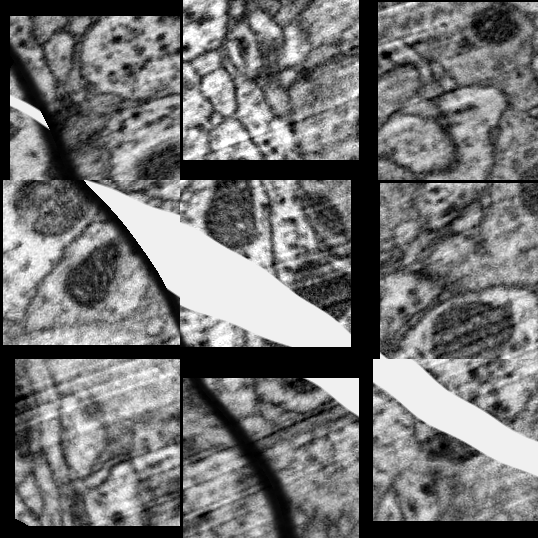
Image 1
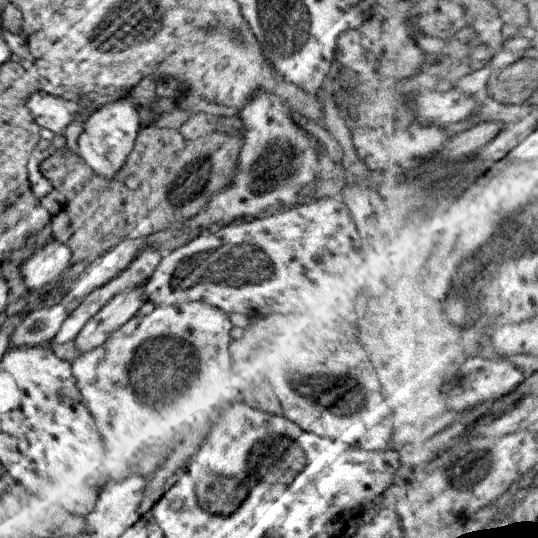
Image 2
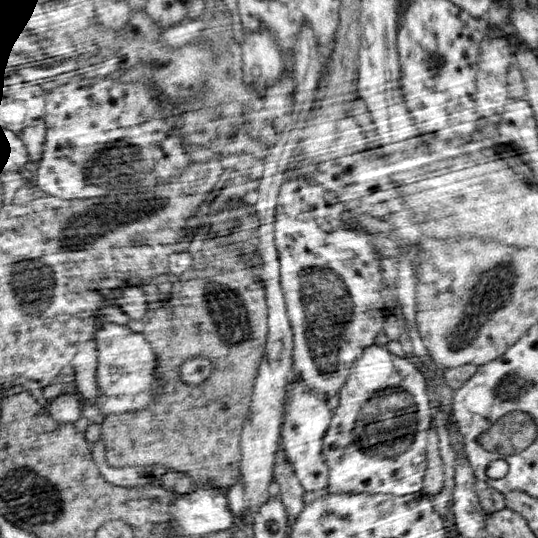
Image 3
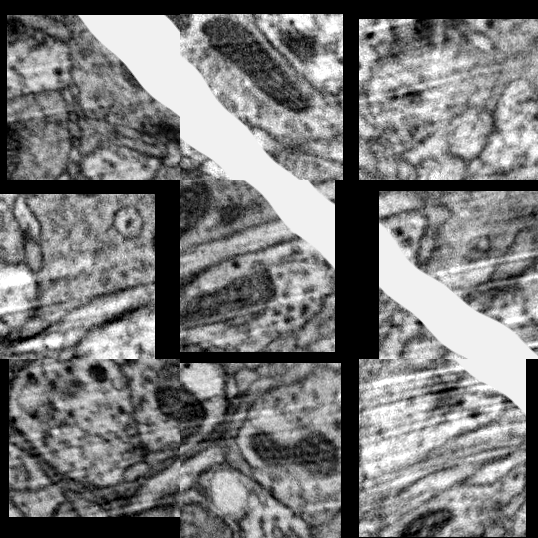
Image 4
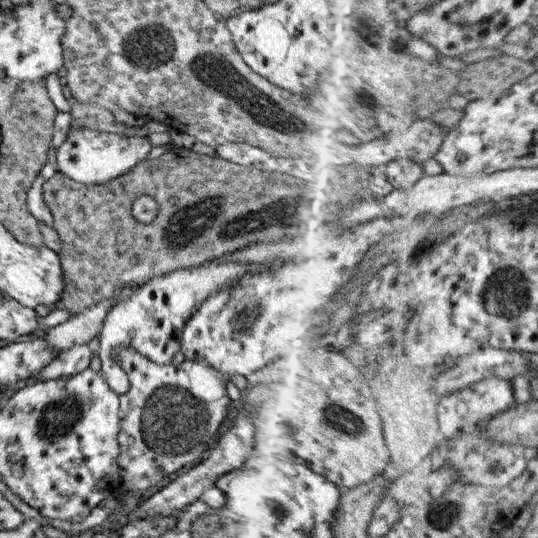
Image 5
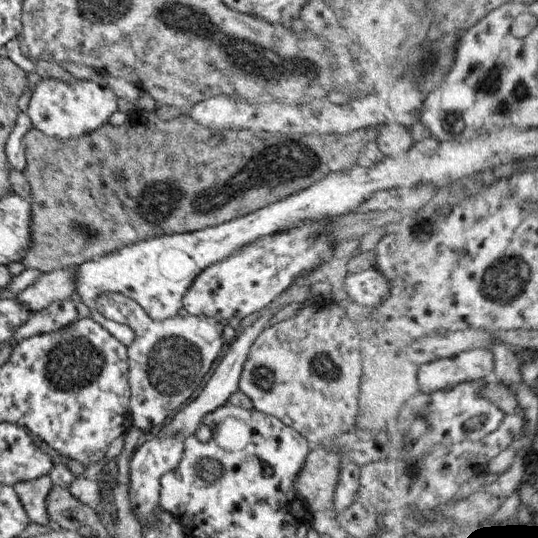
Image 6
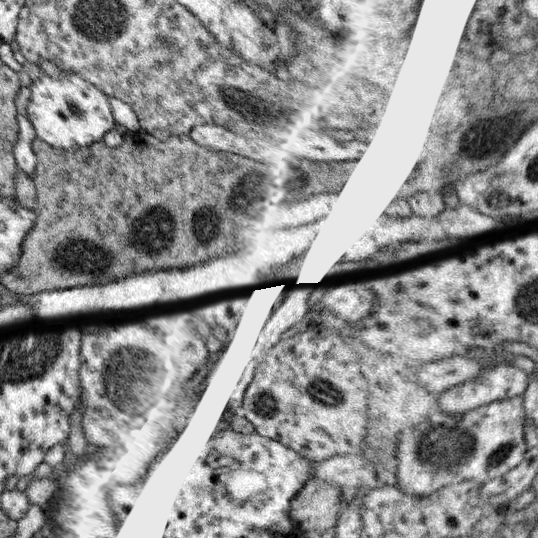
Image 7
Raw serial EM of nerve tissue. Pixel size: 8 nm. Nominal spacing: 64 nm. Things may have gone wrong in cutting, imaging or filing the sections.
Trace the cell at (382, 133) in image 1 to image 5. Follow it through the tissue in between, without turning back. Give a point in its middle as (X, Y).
(94, 159)

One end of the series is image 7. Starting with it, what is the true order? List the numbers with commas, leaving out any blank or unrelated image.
7, 6, 5, 4, 3, 2, 1

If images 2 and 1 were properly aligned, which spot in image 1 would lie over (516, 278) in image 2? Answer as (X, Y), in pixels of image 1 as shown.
(175, 494)

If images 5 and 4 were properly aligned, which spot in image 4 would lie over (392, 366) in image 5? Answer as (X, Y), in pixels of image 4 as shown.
(391, 377)

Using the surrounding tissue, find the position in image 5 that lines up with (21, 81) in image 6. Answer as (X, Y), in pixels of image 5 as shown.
(53, 119)

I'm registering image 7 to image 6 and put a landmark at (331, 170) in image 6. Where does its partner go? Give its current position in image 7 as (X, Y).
(321, 192)

